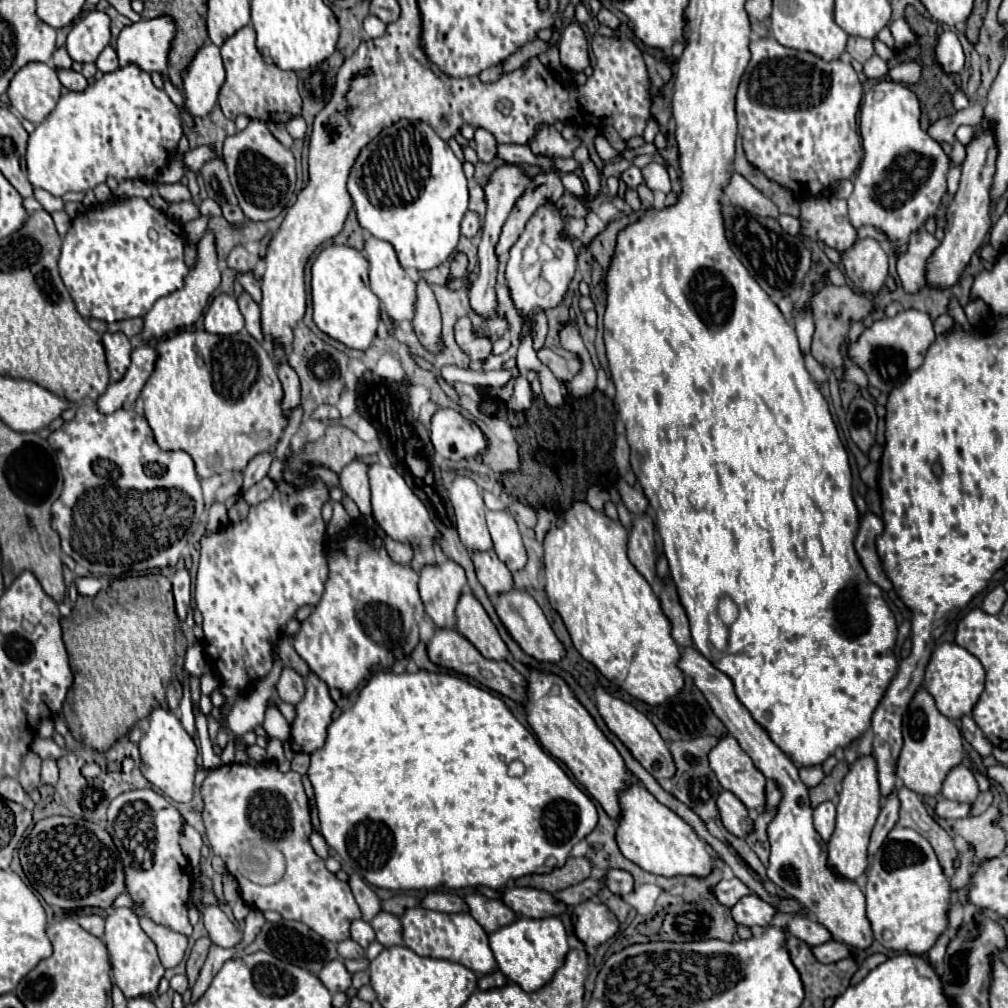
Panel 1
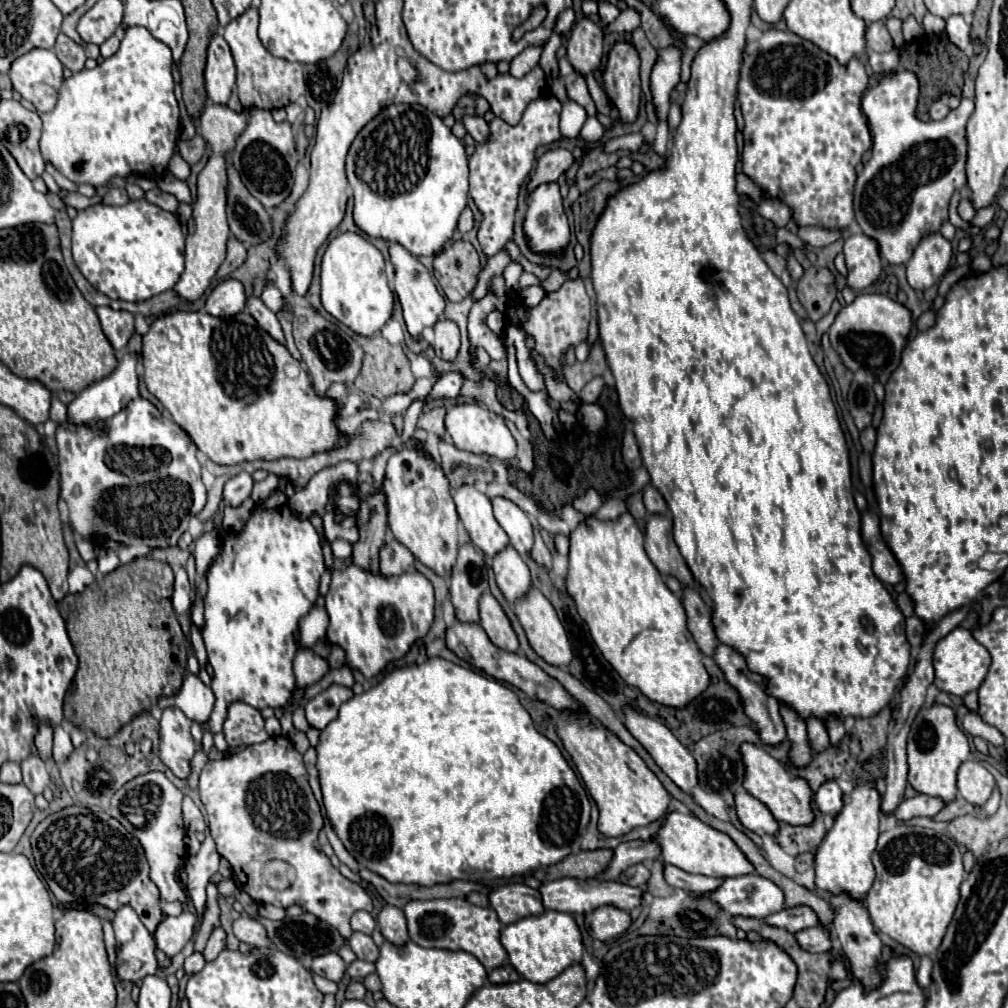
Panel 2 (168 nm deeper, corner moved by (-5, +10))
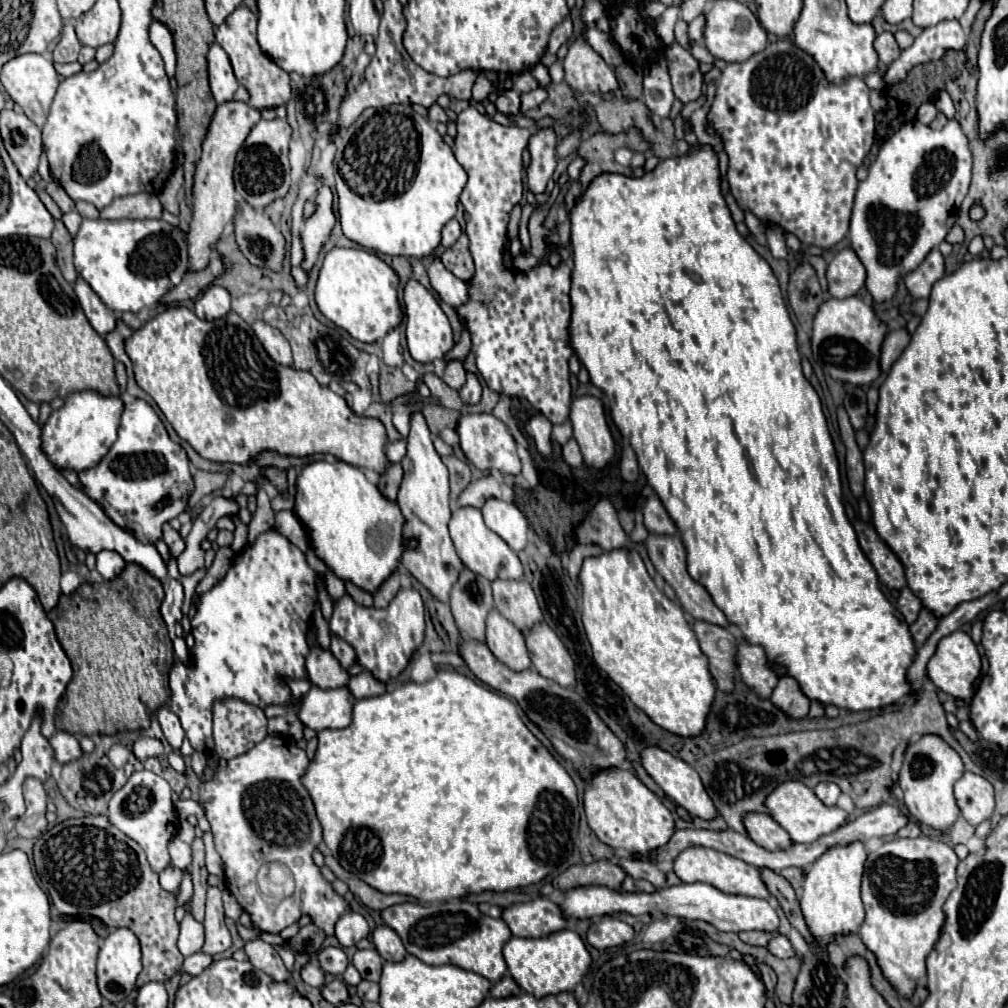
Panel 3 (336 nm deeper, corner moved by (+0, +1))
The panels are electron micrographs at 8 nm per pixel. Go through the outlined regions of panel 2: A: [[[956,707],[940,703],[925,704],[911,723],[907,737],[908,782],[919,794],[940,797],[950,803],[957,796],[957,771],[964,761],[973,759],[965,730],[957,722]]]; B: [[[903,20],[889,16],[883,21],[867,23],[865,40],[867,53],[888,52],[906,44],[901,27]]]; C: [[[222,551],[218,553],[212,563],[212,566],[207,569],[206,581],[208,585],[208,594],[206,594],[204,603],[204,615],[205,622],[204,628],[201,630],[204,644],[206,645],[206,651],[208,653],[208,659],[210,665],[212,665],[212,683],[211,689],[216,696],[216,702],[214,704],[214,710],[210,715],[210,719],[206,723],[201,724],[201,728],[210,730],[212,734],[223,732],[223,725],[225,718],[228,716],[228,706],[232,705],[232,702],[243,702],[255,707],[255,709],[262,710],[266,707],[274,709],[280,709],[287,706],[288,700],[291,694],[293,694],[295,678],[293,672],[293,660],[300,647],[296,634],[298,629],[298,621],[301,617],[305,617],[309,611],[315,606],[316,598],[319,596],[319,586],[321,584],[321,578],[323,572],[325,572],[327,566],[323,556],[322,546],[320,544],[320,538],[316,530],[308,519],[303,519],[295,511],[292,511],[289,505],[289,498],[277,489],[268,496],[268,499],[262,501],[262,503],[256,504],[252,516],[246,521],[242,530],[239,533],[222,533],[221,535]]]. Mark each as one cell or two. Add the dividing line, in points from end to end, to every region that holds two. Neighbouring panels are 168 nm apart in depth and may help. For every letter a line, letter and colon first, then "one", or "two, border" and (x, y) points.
A: one
B: two, border (885, 20), (884, 26), (891, 36), (895, 47)
C: one

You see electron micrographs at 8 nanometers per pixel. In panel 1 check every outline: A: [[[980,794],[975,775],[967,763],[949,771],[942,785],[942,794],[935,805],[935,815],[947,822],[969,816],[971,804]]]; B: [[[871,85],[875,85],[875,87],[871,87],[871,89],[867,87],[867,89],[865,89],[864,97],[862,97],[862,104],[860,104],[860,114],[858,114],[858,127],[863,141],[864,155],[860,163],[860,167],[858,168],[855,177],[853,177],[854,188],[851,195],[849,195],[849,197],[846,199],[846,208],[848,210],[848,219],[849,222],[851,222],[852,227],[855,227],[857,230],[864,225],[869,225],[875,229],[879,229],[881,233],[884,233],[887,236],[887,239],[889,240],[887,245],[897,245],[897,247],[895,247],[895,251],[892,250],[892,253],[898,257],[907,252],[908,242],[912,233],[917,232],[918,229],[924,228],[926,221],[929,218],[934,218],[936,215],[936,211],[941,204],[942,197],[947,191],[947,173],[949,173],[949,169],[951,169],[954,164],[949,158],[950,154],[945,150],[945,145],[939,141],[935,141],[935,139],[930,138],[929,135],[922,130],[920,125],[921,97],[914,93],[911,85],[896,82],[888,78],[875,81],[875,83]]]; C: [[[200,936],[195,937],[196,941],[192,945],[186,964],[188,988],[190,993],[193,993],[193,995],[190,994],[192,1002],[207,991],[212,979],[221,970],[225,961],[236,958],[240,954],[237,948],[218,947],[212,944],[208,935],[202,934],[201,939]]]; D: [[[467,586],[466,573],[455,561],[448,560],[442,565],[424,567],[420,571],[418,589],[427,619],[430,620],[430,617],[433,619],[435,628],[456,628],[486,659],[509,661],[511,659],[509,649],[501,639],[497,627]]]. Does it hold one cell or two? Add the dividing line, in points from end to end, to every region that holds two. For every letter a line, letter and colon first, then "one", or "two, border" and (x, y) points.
A: two, border (941, 797), (956, 801), (970, 804)
B: one
C: two, border (211, 943), (206, 958), (190, 990)
D: two, border (466, 586), (455, 607), (456, 627)

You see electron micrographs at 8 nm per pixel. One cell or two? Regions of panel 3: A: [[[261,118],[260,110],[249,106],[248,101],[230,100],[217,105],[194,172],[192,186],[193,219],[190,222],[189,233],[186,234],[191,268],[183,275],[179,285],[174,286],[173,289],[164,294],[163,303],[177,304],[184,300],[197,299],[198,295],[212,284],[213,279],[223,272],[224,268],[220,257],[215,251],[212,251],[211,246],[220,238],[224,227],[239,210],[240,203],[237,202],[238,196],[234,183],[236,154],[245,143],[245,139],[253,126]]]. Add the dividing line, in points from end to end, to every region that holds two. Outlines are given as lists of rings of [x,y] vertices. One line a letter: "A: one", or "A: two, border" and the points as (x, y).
A: two, border (212, 251), (204, 267), (196, 270), (191, 268)

